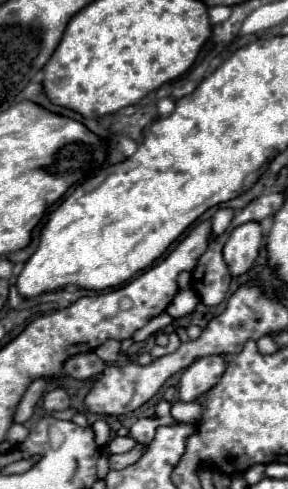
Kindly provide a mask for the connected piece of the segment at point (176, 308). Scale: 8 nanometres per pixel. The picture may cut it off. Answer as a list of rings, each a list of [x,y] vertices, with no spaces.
[[[187,289],[187,291],[179,291],[177,295],[175,295],[175,299],[169,303],[169,307],[167,307],[167,315],[171,315],[173,319],[179,319],[179,317],[183,317],[183,315],[189,315],[195,307],[197,307],[197,303],[199,303],[199,297],[191,291],[191,289]]]

